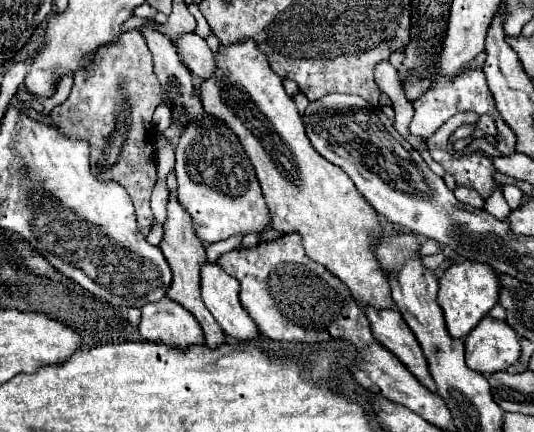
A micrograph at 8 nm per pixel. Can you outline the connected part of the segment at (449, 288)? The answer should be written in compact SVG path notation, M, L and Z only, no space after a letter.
M455 262L451 264L443 278L439 280L439 296L437 302L441 304L445 312L447 330L453 338L465 338L477 322L487 316L487 312L497 304L497 292L501 290L501 284L497 284L497 272L491 270L485 264L479 262Z

